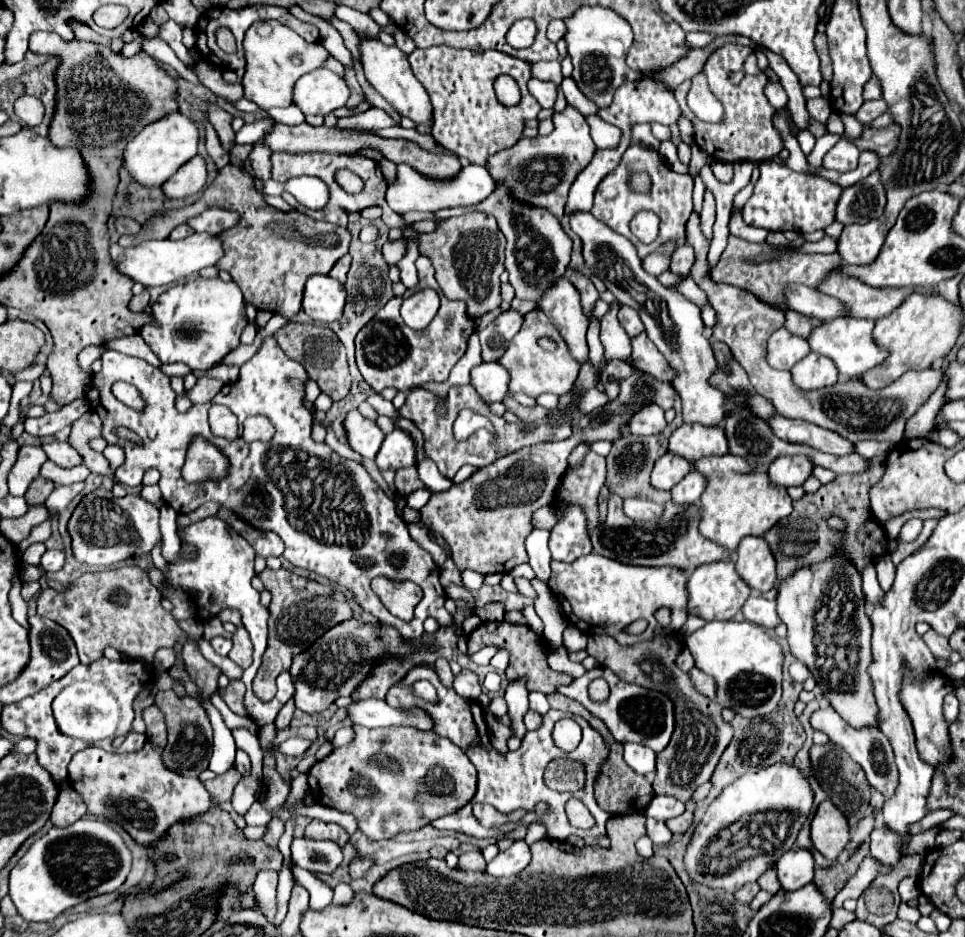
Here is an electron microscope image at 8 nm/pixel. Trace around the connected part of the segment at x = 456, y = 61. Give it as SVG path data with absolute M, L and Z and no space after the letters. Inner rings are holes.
M432 46L432 48L416 48L408 62L412 66L414 76L424 84L430 100L434 104L434 124L432 136L448 150L458 156L468 158L472 164L486 166L488 158L500 150L512 148L522 136L524 120L536 120L542 110L536 104L536 98L530 96L526 82L530 80L530 64L508 56L498 50L456 50L450 46ZM500 74L510 74L516 78L522 100L516 106L504 106L498 102L494 92L494 80Z

